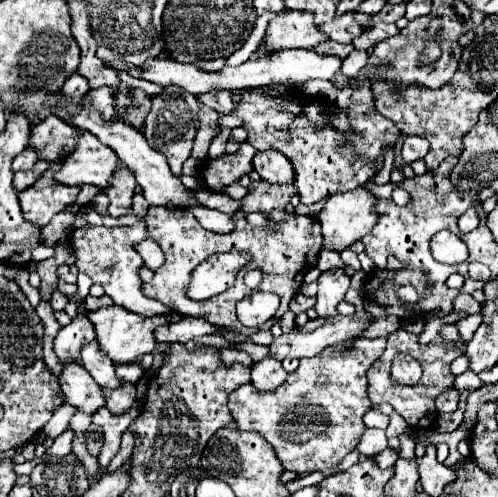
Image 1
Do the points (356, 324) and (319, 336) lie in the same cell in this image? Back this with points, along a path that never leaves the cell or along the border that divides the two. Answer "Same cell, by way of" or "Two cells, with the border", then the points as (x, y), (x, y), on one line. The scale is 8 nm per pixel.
Same cell, by way of (337, 329)

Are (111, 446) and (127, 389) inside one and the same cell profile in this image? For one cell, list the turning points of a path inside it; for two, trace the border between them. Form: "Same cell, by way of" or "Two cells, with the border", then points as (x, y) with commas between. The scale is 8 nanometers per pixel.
Two cells, with the border (105, 406), (113, 415), (119, 416), (123, 415), (123, 413), (126, 413), (129, 409), (131, 409), (131, 407), (136, 402)

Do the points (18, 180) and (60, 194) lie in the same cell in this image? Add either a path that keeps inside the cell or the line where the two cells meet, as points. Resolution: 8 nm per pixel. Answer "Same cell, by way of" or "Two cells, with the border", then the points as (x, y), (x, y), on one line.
Two cells, with the border (18, 194), (25, 189), (31, 188), (31, 185), (34, 185), (39, 180), (39, 177), (50, 168), (51, 163)

